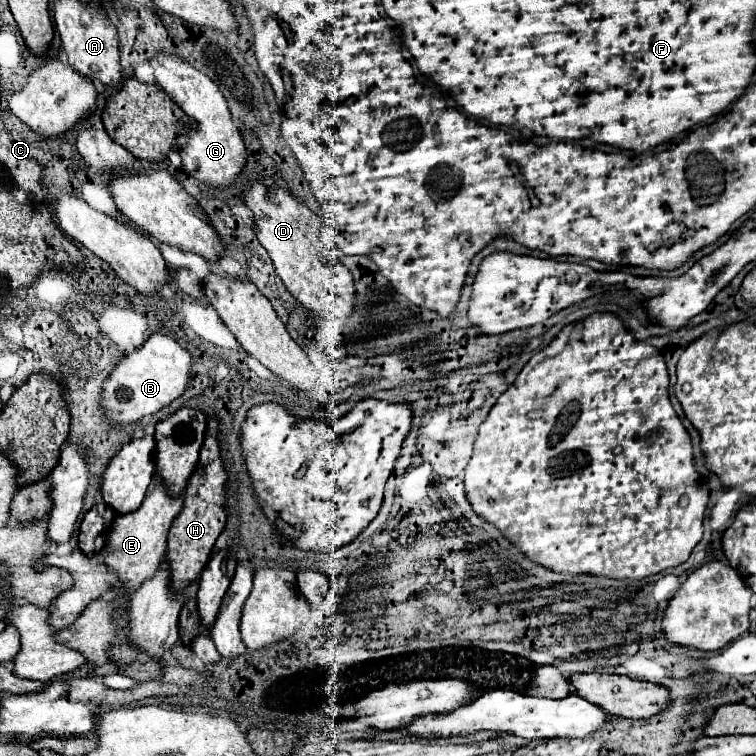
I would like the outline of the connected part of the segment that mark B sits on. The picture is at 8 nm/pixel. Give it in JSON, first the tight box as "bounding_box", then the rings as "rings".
{"bounding_box":[101,333,193,423],"rings":[[[153,333],[143,347],[127,355],[103,385],[101,405],[113,423],[135,423],[181,397],[193,379],[193,355],[169,335]]]}

